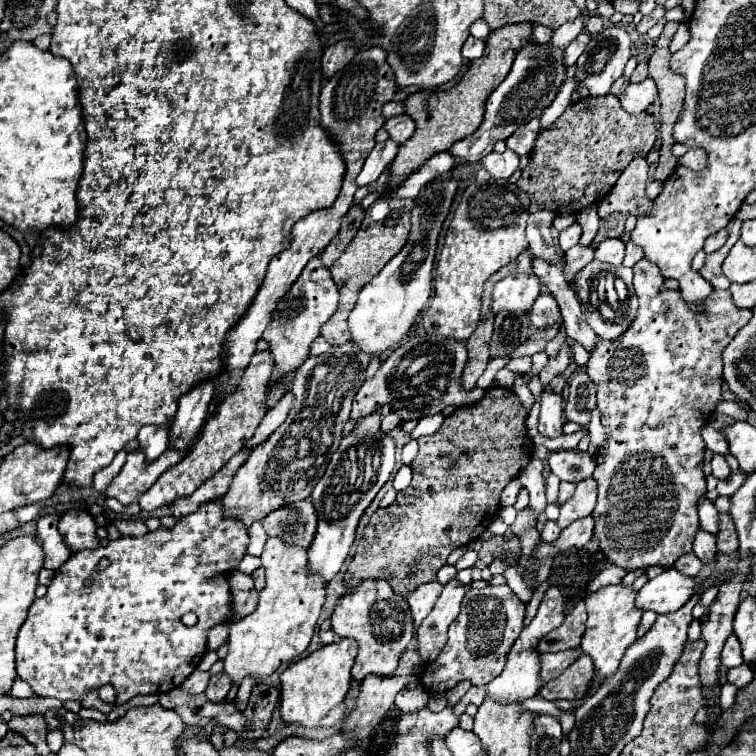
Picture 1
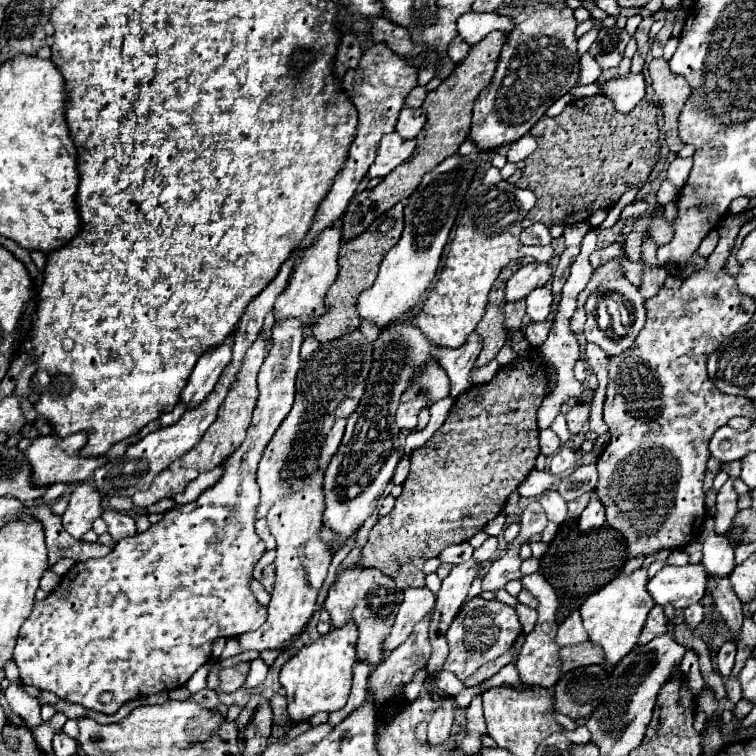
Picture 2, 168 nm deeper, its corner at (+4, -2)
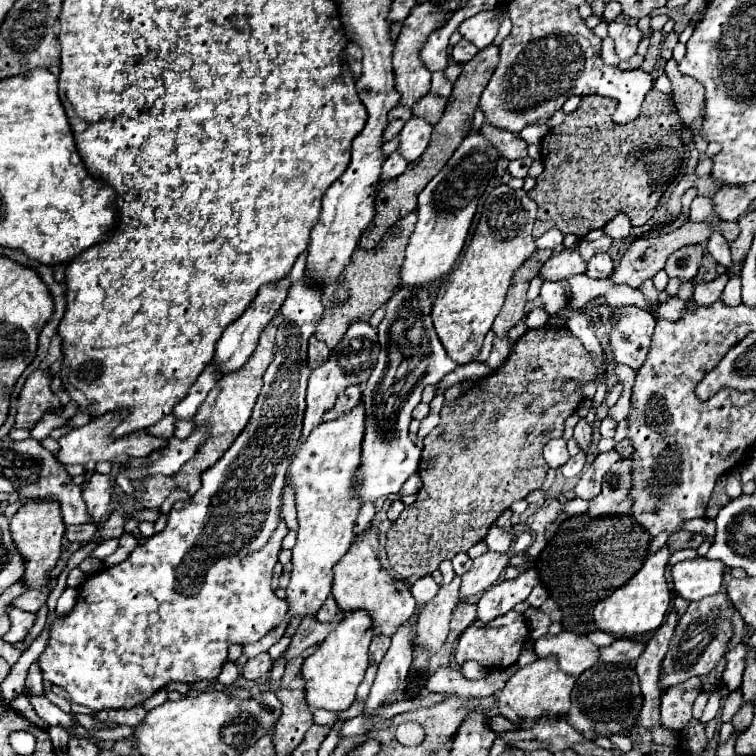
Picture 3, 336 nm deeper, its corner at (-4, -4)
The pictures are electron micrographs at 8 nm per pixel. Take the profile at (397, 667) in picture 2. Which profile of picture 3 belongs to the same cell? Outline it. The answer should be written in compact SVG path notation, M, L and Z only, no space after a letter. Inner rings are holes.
M456 575L450 585L440 587L432 603L428 603L418 615L414 645L424 649L426 653L438 653L446 641L452 609L458 603L458 587L460 587L460 577Z

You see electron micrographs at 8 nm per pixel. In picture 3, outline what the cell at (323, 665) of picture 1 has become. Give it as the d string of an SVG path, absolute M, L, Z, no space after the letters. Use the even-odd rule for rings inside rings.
M364 611L346 615L336 629L318 645L318 649L304 659L302 677L306 681L306 703L310 709L342 711L356 699L356 689L368 669L368 645L372 641L372 619Z

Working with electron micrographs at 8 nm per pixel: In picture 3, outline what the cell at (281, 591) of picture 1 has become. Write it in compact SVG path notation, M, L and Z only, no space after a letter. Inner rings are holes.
M354 407L348 415L318 425L298 447L290 465L290 479L296 487L296 545L292 549L292 577L286 587L288 613L292 617L316 615L324 605L332 587L332 567L350 549L354 533L352 525L360 511L360 503L352 499L352 475L360 465L360 447L364 435L364 407Z

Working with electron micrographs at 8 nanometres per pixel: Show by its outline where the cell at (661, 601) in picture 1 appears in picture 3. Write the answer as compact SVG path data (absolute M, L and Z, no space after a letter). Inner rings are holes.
M696 557L692 561L682 561L672 567L672 583L676 595L688 601L700 601L714 595L722 587L724 563Z

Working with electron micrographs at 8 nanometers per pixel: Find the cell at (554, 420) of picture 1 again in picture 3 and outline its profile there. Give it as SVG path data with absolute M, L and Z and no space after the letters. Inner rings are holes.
M552 439L546 447L544 447L544 459L550 467L560 467L568 461L568 449L566 449L566 441L560 439Z

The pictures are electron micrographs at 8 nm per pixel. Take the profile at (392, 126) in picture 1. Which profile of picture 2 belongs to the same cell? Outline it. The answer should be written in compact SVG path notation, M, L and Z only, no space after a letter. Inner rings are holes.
M404 105L400 111L400 117L398 117L396 131L402 137L416 137L420 133L420 129L424 127L424 123L426 123L426 115L424 115L422 107L414 109L414 107Z

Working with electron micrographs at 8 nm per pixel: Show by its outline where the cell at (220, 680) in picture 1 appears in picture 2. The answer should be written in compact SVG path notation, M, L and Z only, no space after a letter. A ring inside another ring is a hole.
M238 663L234 667L222 669L220 671L220 687L228 693L236 691L238 687L244 685L244 681L248 677L248 671L250 671L250 663Z

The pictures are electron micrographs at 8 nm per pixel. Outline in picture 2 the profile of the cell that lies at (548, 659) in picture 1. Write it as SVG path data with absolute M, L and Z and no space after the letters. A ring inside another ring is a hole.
M584 641L580 645L562 647L560 659L562 659L562 673L566 673L576 667L604 663L604 651L600 649L600 645L596 645L592 641Z

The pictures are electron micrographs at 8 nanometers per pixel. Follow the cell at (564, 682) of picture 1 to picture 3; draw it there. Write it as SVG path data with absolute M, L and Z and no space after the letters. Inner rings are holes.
M596 663L576 679L568 723L582 733L594 733L594 735L624 733L624 729L636 725L640 709L642 709L642 691L638 687L638 675L634 673L632 663L628 665Z

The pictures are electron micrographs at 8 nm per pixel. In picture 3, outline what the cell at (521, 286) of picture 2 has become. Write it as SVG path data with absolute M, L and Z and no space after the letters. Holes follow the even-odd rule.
M564 249L552 255L552 259L548 259L542 269L538 271L538 277L542 281L566 281L574 275L580 275L586 271L586 263L582 261L578 249Z

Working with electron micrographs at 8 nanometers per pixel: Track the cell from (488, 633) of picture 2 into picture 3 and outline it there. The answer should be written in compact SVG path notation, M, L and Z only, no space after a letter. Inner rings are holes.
M508 611L508 615L496 617L490 625L478 625L478 621L468 625L458 639L454 657L456 657L458 665L464 665L466 661L476 661L490 671L492 669L506 669L516 663L526 639L528 639L528 625L526 625L522 613Z

